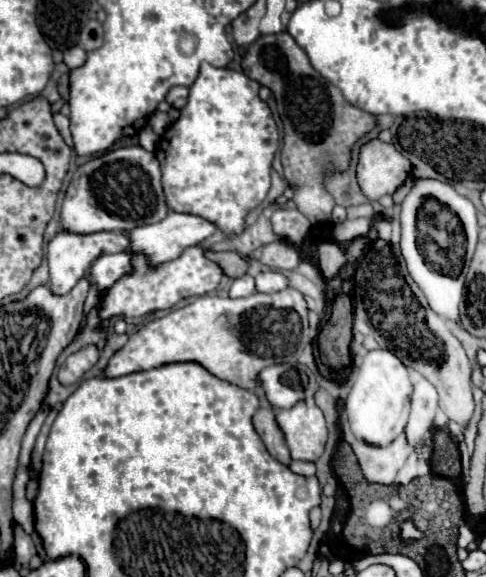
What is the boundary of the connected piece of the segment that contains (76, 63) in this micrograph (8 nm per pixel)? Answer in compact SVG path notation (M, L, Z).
M74 45L72 49L66 49L66 51L64 51L64 63L66 63L70 69L80 67L80 65L84 63L84 59L86 59L86 51L84 51L82 47L78 47L78 45Z

